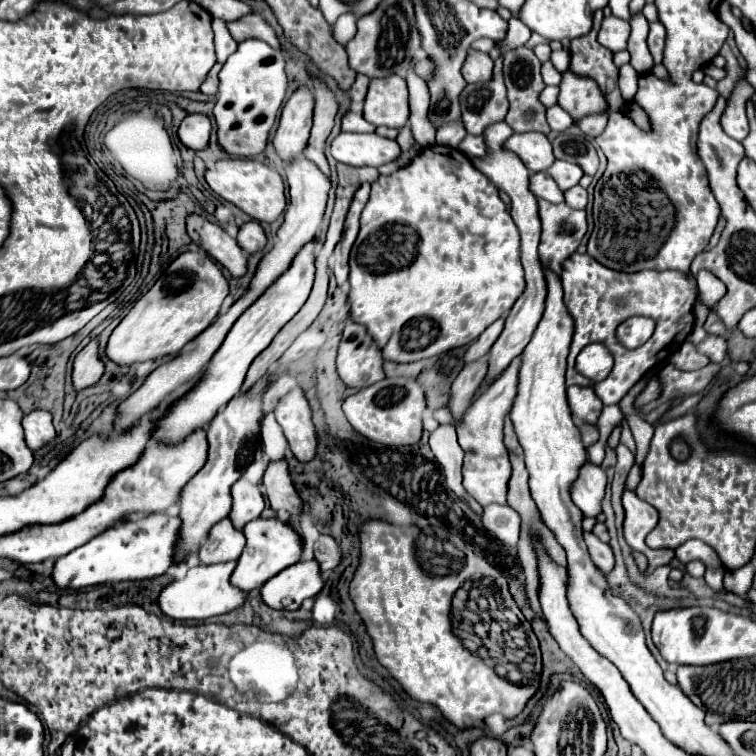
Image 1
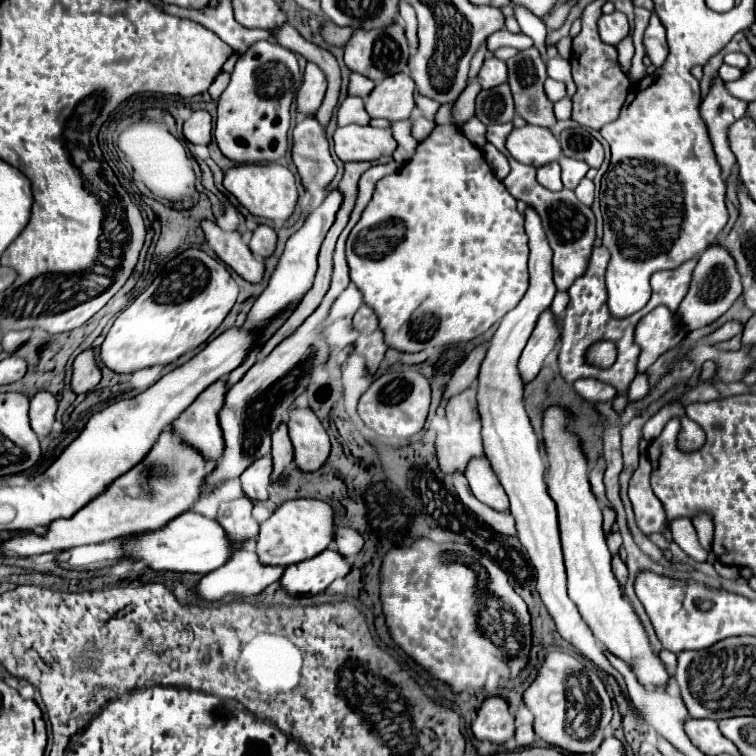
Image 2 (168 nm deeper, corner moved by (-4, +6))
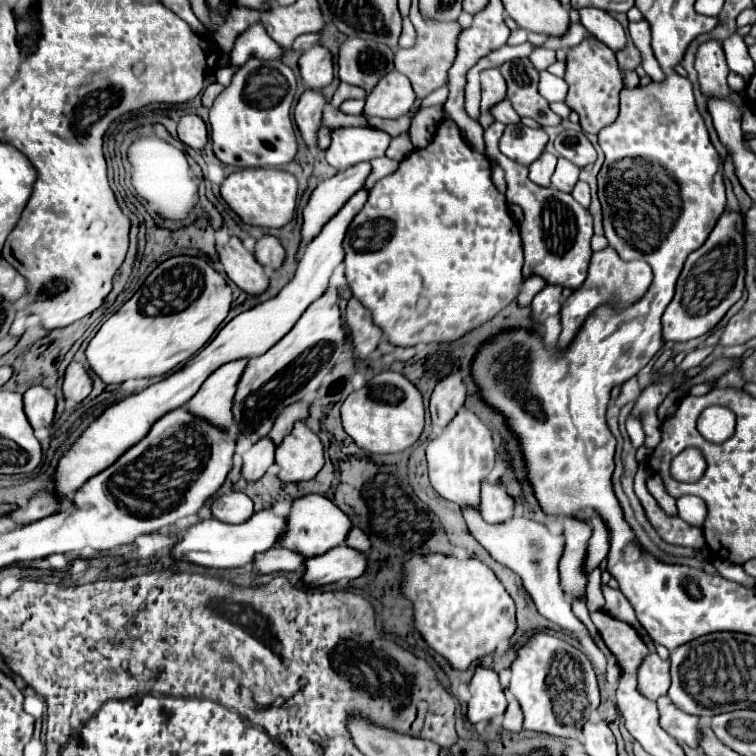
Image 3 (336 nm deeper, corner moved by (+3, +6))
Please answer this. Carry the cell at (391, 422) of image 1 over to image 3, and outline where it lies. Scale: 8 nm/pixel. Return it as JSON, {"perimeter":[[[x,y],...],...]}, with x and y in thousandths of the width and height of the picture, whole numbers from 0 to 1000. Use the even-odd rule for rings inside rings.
{"perimeter":[[[507,491],[454,530],[451,552],[459,575],[478,594],[491,599],[528,599],[541,594],[560,570],[560,525],[533,493]]]}

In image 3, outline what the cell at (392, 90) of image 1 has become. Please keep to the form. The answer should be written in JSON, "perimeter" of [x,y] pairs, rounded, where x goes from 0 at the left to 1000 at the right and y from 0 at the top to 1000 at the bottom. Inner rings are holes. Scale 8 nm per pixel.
{"perimeter":[[[517,94],[485,126],[483,152],[525,157],[536,152],[546,136],[549,136],[549,123],[541,112],[541,104],[525,94]]]}

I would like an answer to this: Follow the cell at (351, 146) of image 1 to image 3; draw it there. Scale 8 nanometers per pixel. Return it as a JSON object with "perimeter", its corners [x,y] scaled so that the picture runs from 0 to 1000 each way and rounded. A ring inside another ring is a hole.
{"perimeter":[[[448,168],[438,176],[433,216],[446,226],[456,226],[472,216],[507,208],[517,189],[515,176],[493,168]]]}

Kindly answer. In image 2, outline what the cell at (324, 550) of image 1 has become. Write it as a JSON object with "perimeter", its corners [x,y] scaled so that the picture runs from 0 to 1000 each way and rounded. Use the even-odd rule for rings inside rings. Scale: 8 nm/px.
{"perimeter":[[[452,697],[452,700],[444,702],[442,724],[444,724],[444,729],[452,731],[455,737],[466,739],[466,737],[481,724],[481,713],[479,713],[476,705],[471,705],[466,697]]]}

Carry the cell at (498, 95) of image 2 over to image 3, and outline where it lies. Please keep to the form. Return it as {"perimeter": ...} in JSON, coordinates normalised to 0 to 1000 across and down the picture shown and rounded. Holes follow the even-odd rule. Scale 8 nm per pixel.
{"perimeter":[[[671,131],[660,134],[657,139],[652,139],[652,142],[647,144],[647,149],[652,152],[655,160],[663,160],[663,163],[668,163],[668,165],[673,165],[673,163],[687,163],[687,152],[681,149],[681,144],[676,142],[676,136],[673,136]]]}

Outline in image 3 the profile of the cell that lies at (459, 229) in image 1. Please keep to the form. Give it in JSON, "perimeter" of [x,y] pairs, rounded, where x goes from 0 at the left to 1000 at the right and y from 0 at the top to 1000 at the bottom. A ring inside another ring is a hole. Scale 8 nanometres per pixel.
{"perimeter":[[[597,157],[578,165],[562,197],[549,197],[530,213],[520,231],[496,242],[483,274],[459,303],[454,329],[456,366],[467,393],[491,409],[496,430],[522,459],[610,448],[679,401],[692,372],[692,321],[687,300],[673,284],[668,258],[660,255],[649,239],[647,210],[618,192]]]}

